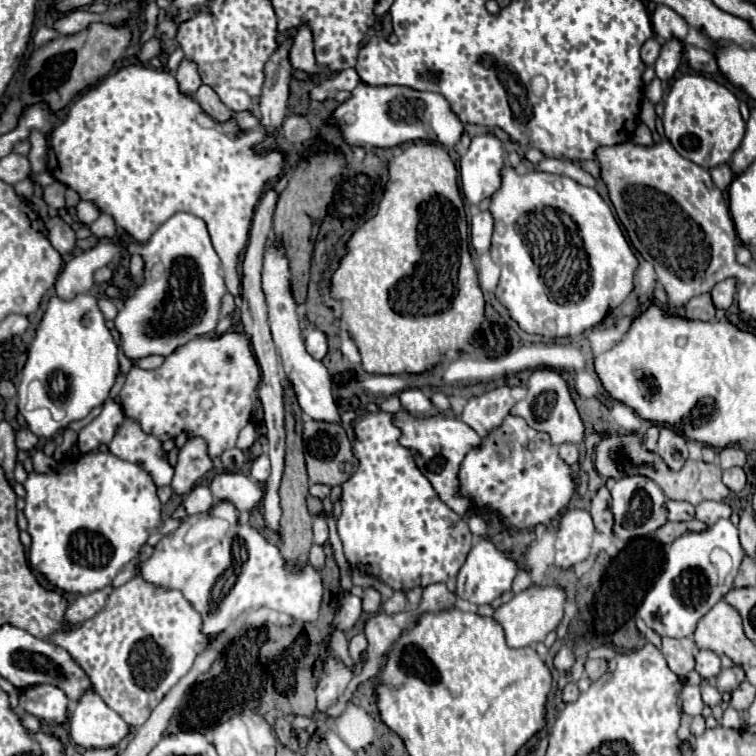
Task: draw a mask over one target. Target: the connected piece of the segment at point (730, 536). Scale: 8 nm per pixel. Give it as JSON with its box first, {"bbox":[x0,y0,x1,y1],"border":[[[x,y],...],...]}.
{"bbox":[637,519,745,637],"border":[[[721,519],[705,533],[685,533],[667,549],[667,565],[655,581],[637,617],[661,637],[691,637],[697,621],[731,589],[745,551],[739,543],[739,531],[729,519]]]}

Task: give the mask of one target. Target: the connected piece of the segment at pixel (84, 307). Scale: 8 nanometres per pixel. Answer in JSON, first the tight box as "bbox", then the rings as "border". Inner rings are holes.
{"bbox":[19,293,121,437],"border":[[[81,293],[73,299],[61,299],[51,295],[43,319],[37,327],[35,339],[29,347],[25,367],[19,383],[19,413],[25,417],[29,429],[37,437],[53,437],[65,429],[71,421],[85,419],[95,407],[101,407],[109,397],[109,391],[121,371],[119,345],[105,325],[105,317],[97,305],[97,297]],[[31,381],[49,381],[51,391],[65,391],[65,419],[53,421],[49,409],[27,411],[27,387]]]}

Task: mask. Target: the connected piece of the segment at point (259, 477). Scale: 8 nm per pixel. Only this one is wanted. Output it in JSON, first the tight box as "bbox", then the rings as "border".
{"bbox":[251,455,269,483],"border":[[[259,455],[259,457],[253,461],[251,477],[253,477],[255,481],[265,483],[265,481],[267,481],[267,473],[269,473],[269,459],[267,459],[267,455]]]}

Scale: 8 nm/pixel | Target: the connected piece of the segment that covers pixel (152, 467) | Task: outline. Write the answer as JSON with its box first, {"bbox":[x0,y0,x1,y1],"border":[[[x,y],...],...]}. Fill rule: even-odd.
{"bbox":[107,417,173,487],"border":[[[125,417],[125,421],[119,425],[115,437],[107,447],[113,455],[141,465],[151,475],[157,487],[171,483],[173,467],[167,461],[163,443],[153,435],[145,435],[139,423],[131,417]]]}

